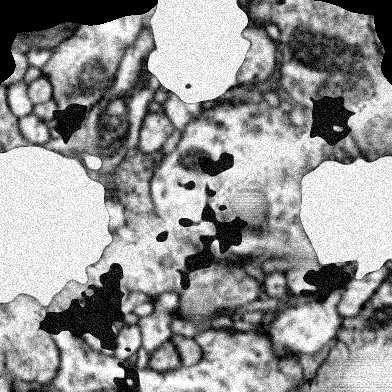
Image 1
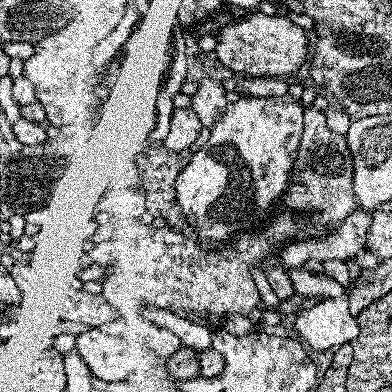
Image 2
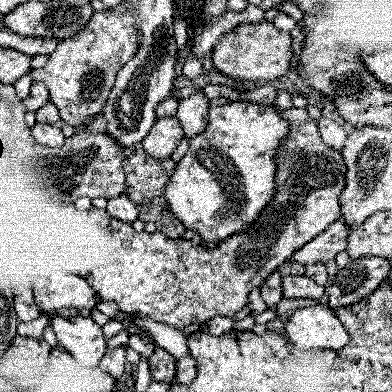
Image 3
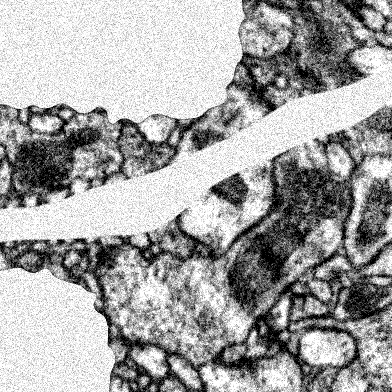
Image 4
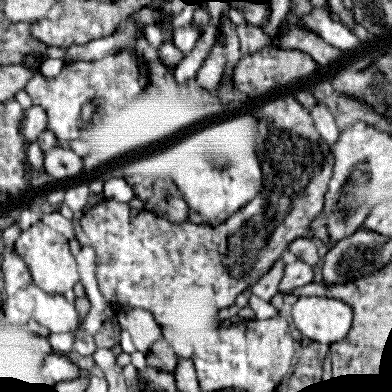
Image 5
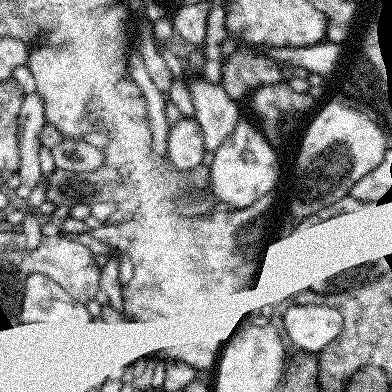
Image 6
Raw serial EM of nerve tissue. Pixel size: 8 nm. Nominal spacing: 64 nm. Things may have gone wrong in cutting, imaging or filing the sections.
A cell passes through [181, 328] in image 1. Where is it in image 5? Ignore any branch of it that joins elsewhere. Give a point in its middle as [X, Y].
[183, 347]

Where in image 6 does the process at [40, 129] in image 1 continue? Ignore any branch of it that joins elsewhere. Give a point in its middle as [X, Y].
[76, 156]

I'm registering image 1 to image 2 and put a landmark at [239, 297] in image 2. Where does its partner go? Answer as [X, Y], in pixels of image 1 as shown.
[236, 297]

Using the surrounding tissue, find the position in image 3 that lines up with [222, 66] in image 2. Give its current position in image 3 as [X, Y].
[211, 72]

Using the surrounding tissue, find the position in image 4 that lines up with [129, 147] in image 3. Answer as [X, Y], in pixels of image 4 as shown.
[123, 127]

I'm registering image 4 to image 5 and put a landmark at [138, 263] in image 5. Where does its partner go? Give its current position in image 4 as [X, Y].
[153, 303]

